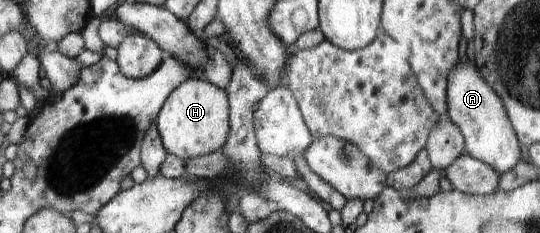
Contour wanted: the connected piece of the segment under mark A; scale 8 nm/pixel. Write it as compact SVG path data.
M467 56L459 59L456 67L448 73L446 95L447 115L465 138L466 153L490 165L499 174L514 169L521 160L521 145L508 119L506 107Z

